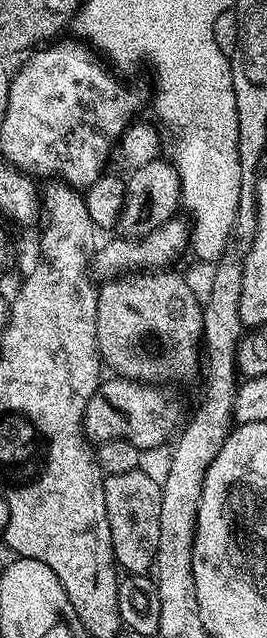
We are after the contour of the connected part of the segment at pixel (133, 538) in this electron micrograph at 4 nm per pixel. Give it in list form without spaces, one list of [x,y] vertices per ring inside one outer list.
[[[143,468],[126,471],[126,475],[107,474],[104,478],[104,498],[110,519],[112,550],[117,566],[128,575],[144,575],[155,566],[158,535],[162,519],[162,485]]]

